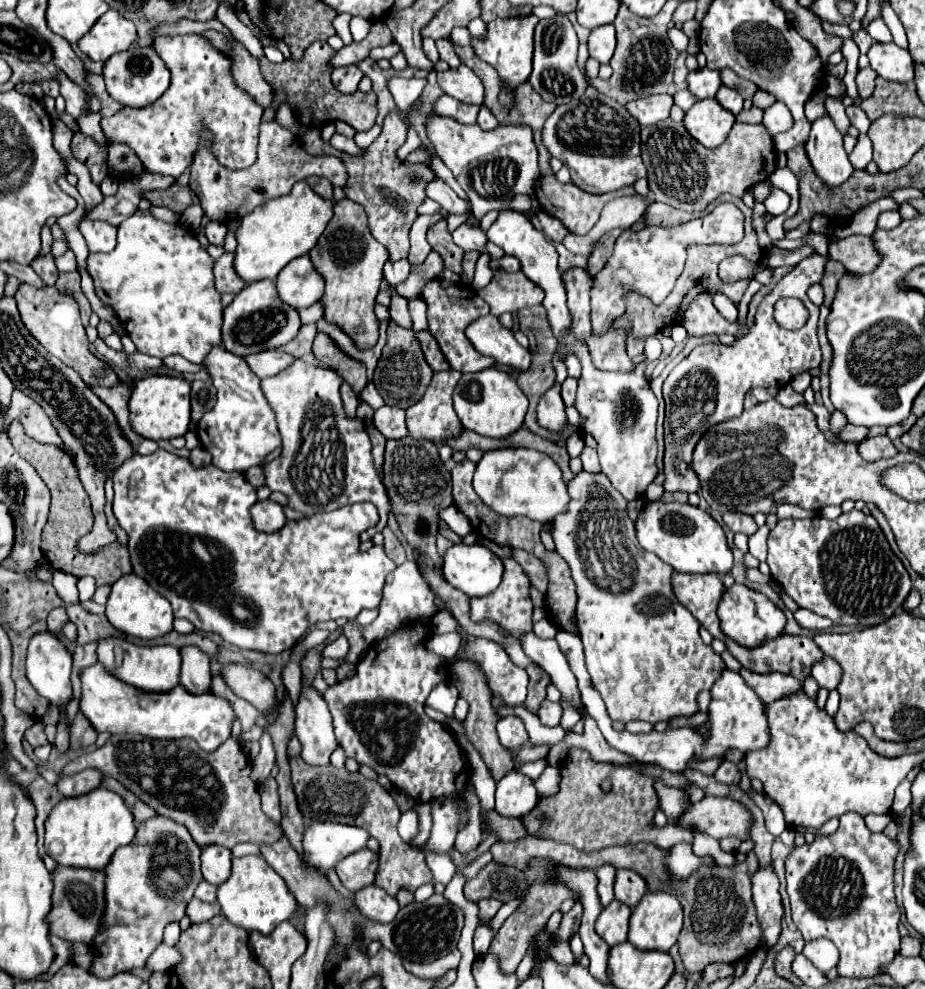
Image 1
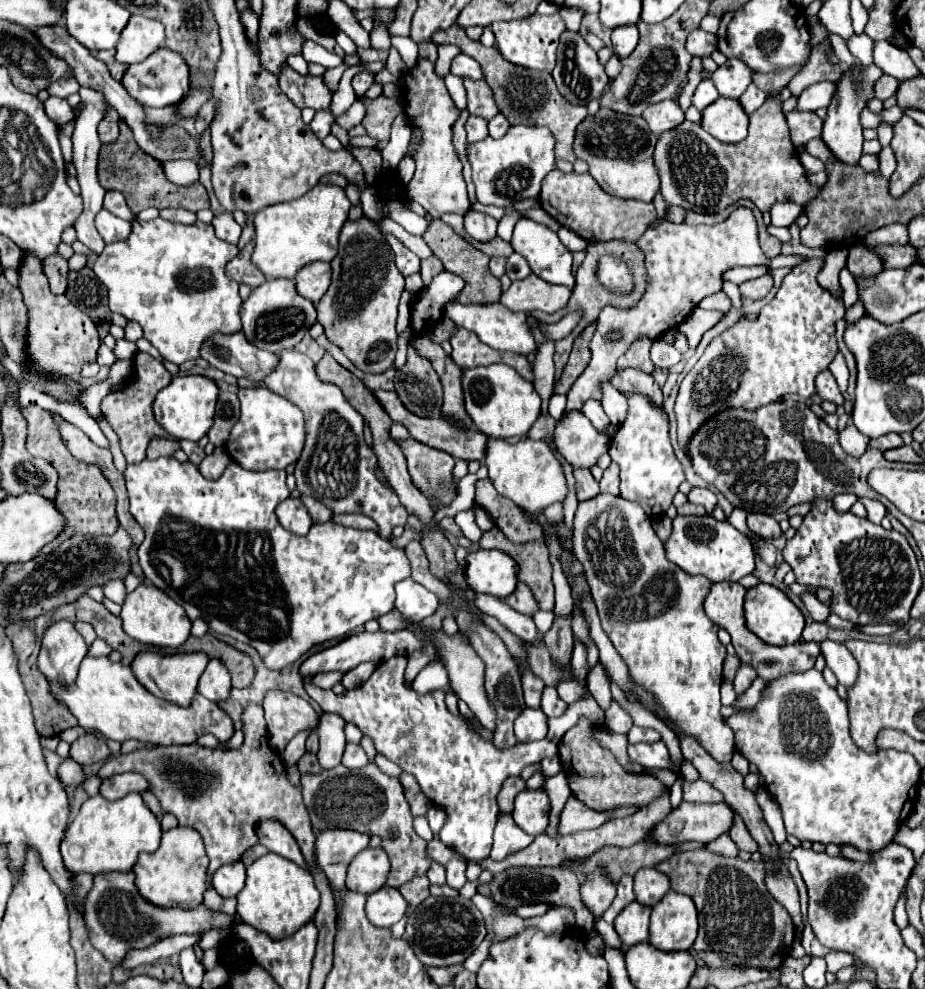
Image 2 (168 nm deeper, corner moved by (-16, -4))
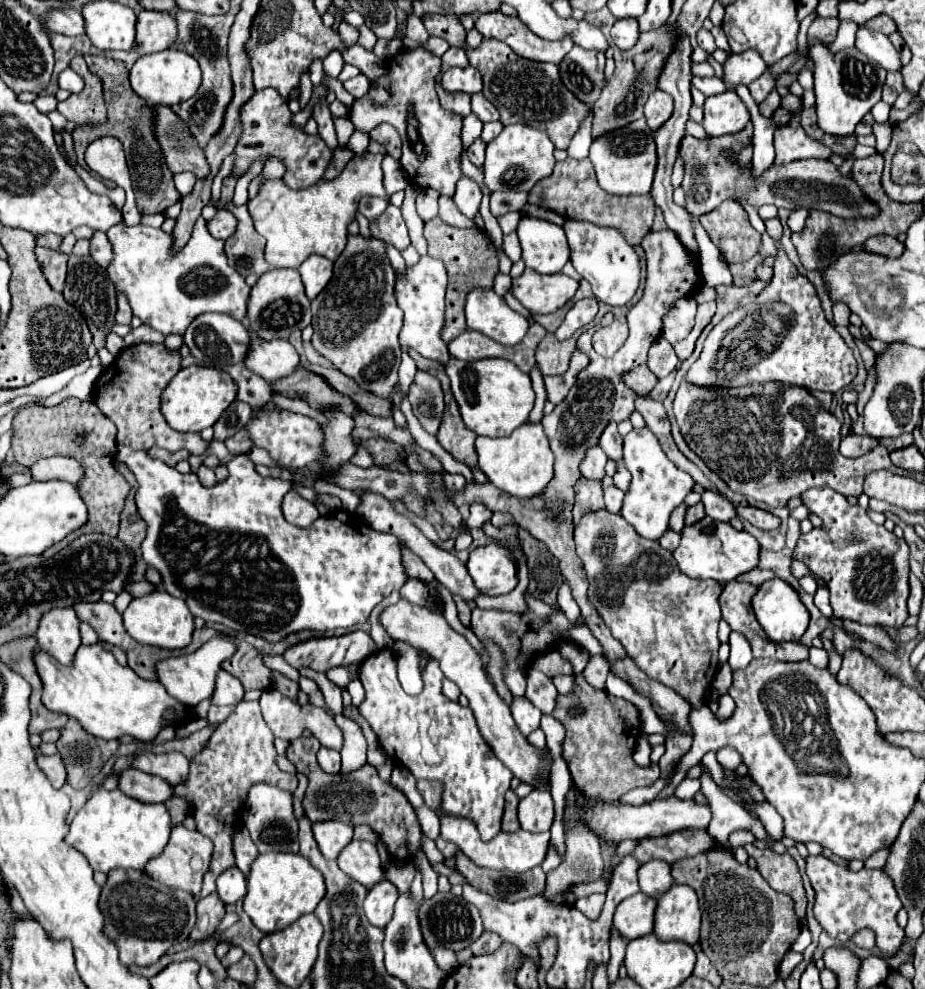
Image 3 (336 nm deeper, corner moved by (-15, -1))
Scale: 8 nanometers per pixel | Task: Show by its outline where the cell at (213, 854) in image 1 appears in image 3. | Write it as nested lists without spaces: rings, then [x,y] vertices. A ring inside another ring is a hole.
[[[229,868],[217,878],[217,894],[223,904],[235,904],[247,892],[245,876],[239,868]]]

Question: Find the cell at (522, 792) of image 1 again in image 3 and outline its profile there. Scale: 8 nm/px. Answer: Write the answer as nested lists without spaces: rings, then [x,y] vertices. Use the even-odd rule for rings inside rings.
[[[533,790],[519,802],[519,824],[527,832],[549,832],[553,818],[553,798],[547,790]]]

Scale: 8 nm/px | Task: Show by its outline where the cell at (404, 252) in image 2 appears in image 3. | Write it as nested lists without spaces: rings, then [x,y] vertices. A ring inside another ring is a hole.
[[[393,204],[385,210],[385,214],[379,220],[375,220],[371,224],[371,234],[375,238],[381,238],[381,240],[393,244],[397,250],[403,250],[411,244],[411,240],[407,236],[405,220],[401,216],[401,210]]]

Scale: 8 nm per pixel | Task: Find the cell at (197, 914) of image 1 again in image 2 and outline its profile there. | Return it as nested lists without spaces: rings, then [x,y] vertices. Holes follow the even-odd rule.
[[[98,873],[84,901],[84,921],[90,943],[112,963],[120,965],[130,949],[146,949],[166,937],[180,933],[202,933],[210,929],[228,929],[234,925],[234,915],[212,913],[206,905],[196,909],[156,909],[140,897],[134,885],[134,873]]]

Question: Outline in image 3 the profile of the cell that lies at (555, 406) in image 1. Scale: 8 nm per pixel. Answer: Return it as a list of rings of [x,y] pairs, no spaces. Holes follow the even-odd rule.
[[[599,446],[589,448],[585,460],[579,466],[581,474],[585,478],[589,478],[589,480],[599,480],[601,482],[603,476],[605,476],[605,462],[607,462],[607,456],[605,456],[605,452]]]

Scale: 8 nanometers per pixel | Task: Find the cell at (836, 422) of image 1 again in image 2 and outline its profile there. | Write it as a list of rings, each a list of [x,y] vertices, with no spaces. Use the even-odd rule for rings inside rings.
[[[848,425],[846,429],[842,429],[838,433],[838,441],[840,441],[840,447],[852,455],[852,457],[860,457],[866,449],[868,449],[868,437],[864,437],[854,425]]]

